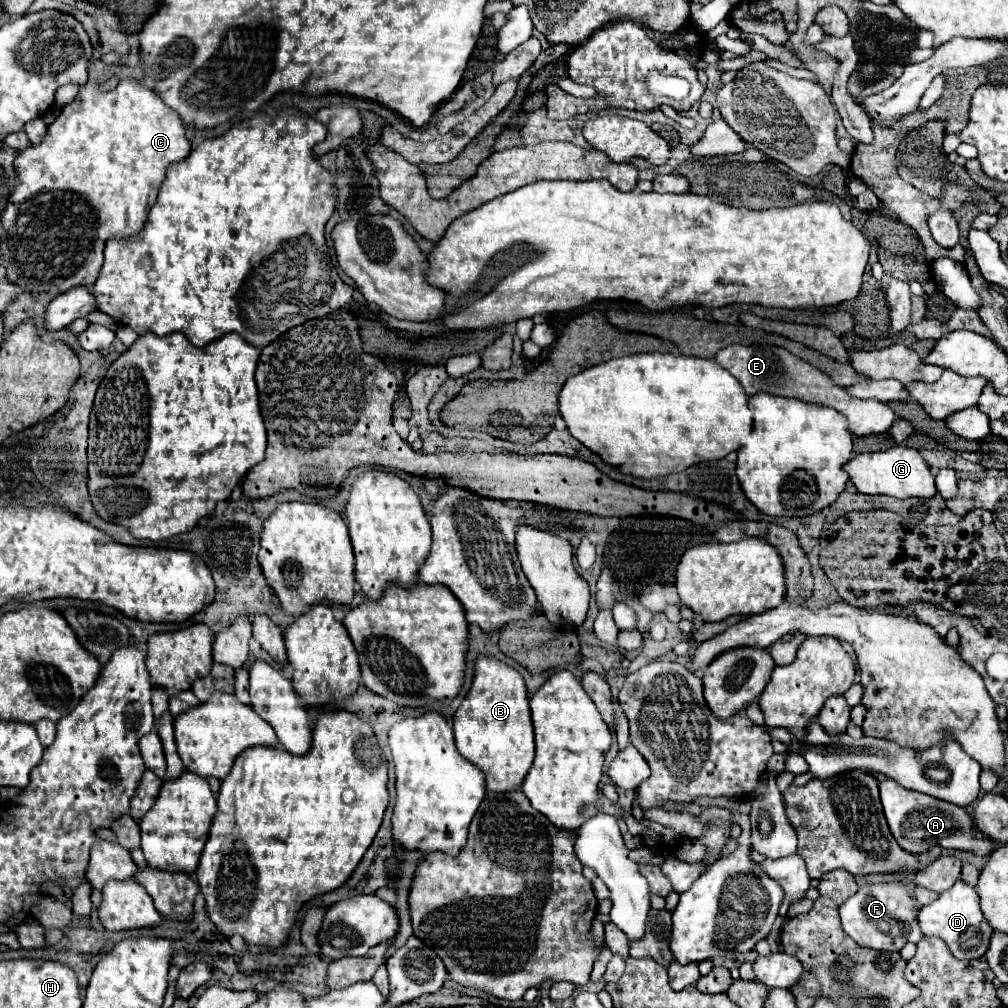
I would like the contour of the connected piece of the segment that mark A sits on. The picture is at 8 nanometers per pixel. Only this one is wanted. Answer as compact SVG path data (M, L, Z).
M890 778L880 782L880 798L882 798L888 826L896 842L912 854L922 854L922 852L928 852L932 846L942 846L952 850L968 850L980 858L986 858L998 848L998 842L994 842L992 838L976 834L978 828L972 816L962 806L926 796L920 792L906 790L896 780L890 780Z

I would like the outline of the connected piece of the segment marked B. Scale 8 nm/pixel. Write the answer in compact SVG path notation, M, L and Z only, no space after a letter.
M488 656L476 660L474 682L454 714L454 738L458 752L486 776L486 792L518 790L534 762L534 730L528 692L522 676Z

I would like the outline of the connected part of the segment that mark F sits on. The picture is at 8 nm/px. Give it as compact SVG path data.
M868 884L860 888L840 906L840 918L844 932L854 938L860 946L898 952L906 942L920 942L922 932L916 920L916 904L906 884Z

